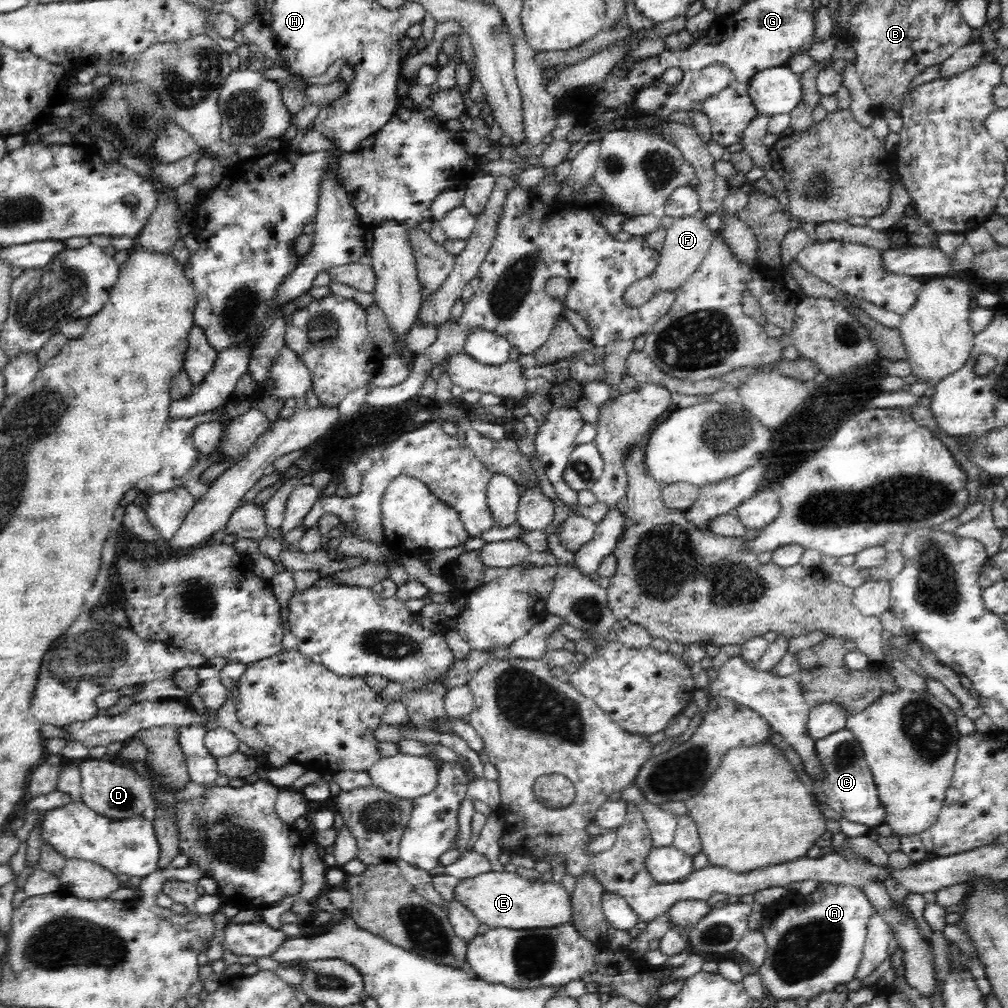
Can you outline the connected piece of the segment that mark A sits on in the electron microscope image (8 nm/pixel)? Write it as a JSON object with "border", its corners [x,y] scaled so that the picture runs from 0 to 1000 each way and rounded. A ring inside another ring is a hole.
{"border":[[[822,875],[812,876],[807,885],[797,890],[783,885],[760,901],[758,914],[751,923],[759,929],[761,949],[752,960],[764,993],[788,993],[794,988],[806,992],[815,985],[827,983],[831,976],[839,976],[847,971],[851,957],[854,956],[865,901],[862,891],[859,891],[855,883]]]}

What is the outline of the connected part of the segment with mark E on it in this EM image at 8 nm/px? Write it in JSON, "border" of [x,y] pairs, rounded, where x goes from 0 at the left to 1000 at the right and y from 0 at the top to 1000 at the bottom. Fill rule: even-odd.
{"border":[[[486,864],[480,867],[475,867],[470,871],[457,873],[450,882],[449,893],[457,895],[464,903],[468,904],[477,917],[485,919],[486,922],[534,922],[534,921],[550,921],[558,917],[567,915],[568,900],[566,886],[563,886],[558,876],[552,876],[549,873],[538,874],[520,872],[512,865],[503,864]]]}

